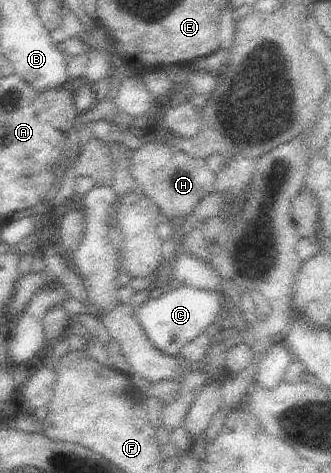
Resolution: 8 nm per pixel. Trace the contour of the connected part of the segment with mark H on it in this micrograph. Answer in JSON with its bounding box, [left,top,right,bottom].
[130,136,215,220]

